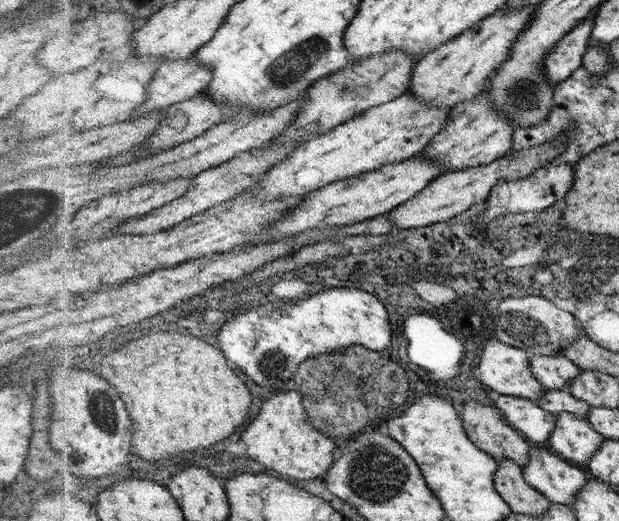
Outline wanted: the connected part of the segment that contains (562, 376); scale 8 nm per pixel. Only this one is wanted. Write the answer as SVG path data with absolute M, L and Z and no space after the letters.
M563 353L550 356L530 354L530 358L531 371L547 390L568 389L571 380L575 380L580 373L579 366Z

